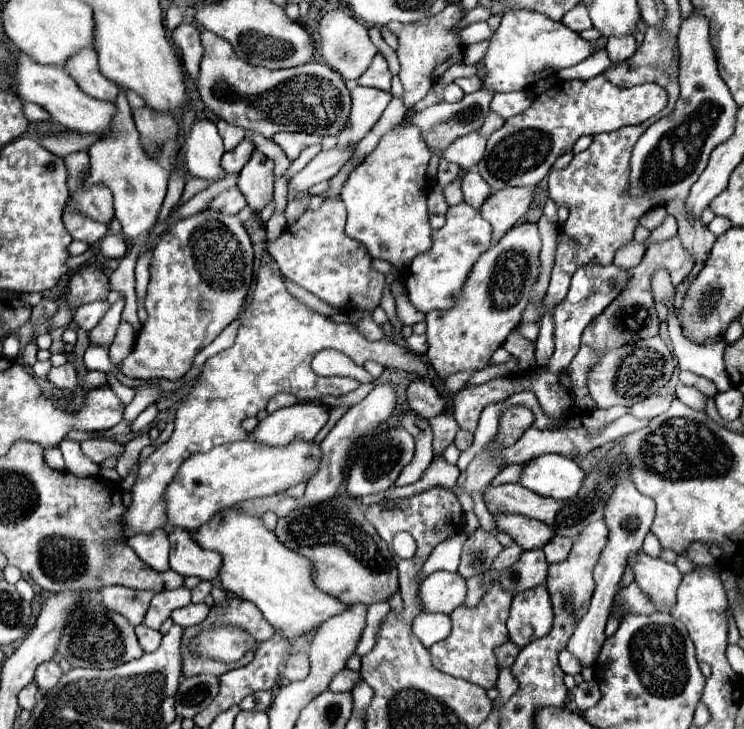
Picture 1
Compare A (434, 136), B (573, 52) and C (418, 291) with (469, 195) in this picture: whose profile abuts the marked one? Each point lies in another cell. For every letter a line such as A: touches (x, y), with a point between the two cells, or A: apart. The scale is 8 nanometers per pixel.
A: apart
B: apart
C: touches (470, 205)

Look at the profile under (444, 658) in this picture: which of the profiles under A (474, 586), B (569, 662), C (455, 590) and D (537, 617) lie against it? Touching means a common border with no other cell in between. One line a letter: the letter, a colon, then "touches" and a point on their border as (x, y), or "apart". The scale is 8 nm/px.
A: touches (478, 601)
B: apart
C: touches (456, 608)
D: touches (507, 617)

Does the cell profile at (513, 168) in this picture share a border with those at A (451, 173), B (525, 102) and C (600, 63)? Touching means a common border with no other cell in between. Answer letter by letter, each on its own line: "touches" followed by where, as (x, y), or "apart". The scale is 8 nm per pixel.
A: apart
B: touches (522, 111)
C: touches (580, 78)

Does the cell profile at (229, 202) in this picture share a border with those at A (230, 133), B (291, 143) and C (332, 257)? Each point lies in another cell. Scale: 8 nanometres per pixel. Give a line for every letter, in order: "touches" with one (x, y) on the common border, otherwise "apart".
A: apart
B: apart
C: apart

